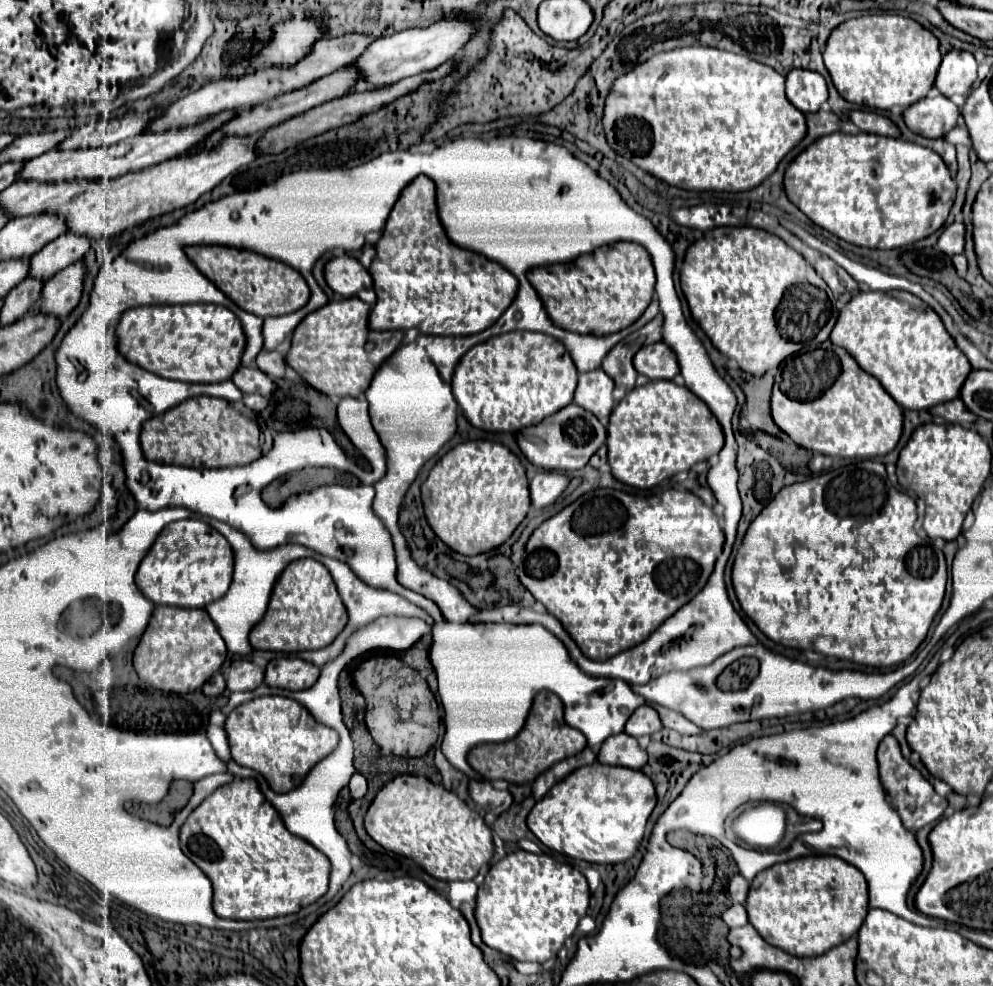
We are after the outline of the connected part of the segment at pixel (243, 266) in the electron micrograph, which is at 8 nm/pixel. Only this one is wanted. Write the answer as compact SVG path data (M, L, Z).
M185 246L185 254L227 298L231 298L241 310L259 318L291 314L309 300L309 286L295 268L257 252L231 246Z

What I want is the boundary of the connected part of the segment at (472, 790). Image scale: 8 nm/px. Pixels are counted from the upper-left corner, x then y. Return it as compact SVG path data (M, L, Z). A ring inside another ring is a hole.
M469 780L469 796L477 806L495 816L503 814L513 804L509 790L497 790L489 780Z

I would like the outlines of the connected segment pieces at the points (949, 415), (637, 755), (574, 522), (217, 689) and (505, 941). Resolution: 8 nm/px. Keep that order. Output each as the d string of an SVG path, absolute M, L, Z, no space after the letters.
M953 398L945 404L931 408L931 414L941 416L947 422L955 422L955 424L973 424L975 422L975 416L965 408L965 404L961 404L959 398Z
M617 734L617 736L609 736L609 740L601 744L597 760L601 764L613 764L613 766L639 770L647 762L647 752L639 748L637 738L629 734Z
M601 488L583 494L529 536L519 580L549 614L561 620L587 658L607 660L641 644L707 584L723 542L717 514L689 490L669 488L655 496L633 496Z
M219 672L213 674L209 678L209 682L201 690L203 690L205 696L219 696L225 690L225 678L223 678L223 674L219 674Z
M515 850L489 868L477 892L475 918L489 948L513 960L543 964L555 958L565 940L575 932L587 912L589 898L589 884L573 866L561 864L549 854Z

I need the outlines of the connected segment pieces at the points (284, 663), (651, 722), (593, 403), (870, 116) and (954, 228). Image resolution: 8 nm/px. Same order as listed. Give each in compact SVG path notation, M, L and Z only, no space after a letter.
M275 658L265 666L265 684L287 688L287 690L305 690L315 684L319 668L301 658Z
M643 704L639 706L633 716L627 720L627 726L625 730L627 732L643 732L643 734L655 734L659 732L663 726L661 726L661 720L659 720L659 714L655 712L653 706L649 704Z
M599 368L593 372L579 374L577 390L573 402L587 412L595 414L601 424L607 424L609 414L615 406L613 402L613 380Z
M851 110L851 112L847 112L847 116L849 116L849 120L853 120L853 124L859 130L869 132L869 134L895 136L895 132L897 132L895 124L891 124L889 118L879 116L875 112L869 112L869 110Z
M955 220L953 224L945 226L945 230L941 232L937 240L937 248L947 256L953 256L953 254L961 254L963 246L965 246L965 226L961 220Z

